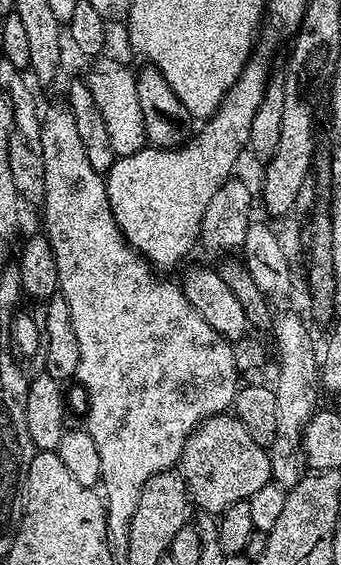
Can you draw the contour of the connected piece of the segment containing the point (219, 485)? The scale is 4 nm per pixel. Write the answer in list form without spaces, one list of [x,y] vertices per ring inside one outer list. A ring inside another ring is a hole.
[[[225,411],[207,417],[204,422],[186,439],[186,447],[180,456],[179,472],[184,474],[184,481],[188,484],[188,495],[191,504],[197,510],[213,515],[219,515],[230,503],[246,501],[254,495],[254,491],[266,487],[272,481],[272,468],[268,458],[268,449],[254,443],[250,439],[250,431],[242,427],[242,423],[231,412]]]

